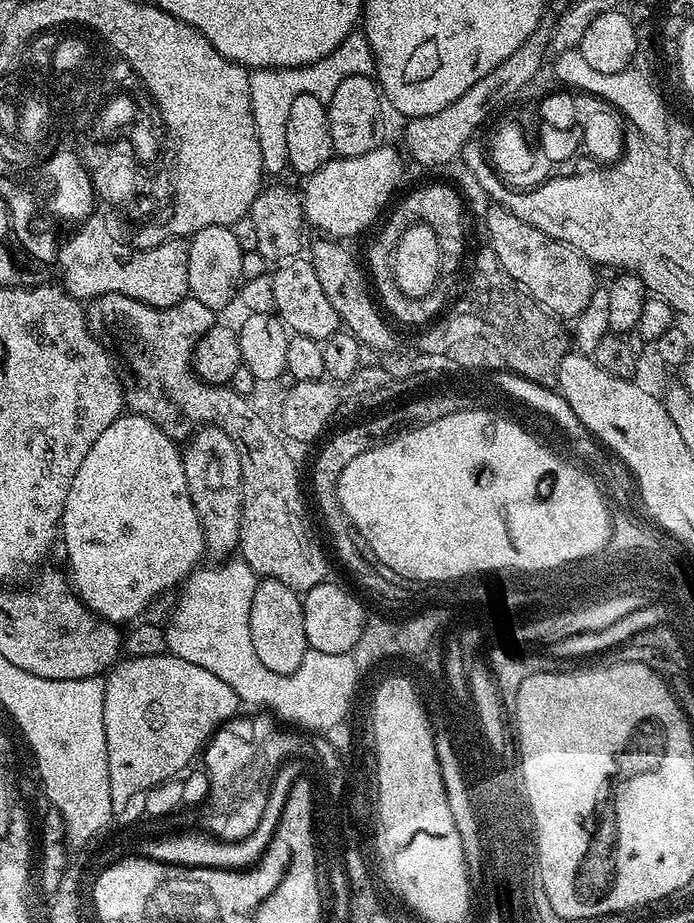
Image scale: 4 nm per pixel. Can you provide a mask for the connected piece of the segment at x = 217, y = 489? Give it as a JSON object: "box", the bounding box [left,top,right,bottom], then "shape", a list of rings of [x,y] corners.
{"box":[183,424,242,558],"shape":[[[213,424],[195,429],[188,449],[183,449],[186,486],[192,495],[192,505],[204,531],[204,550],[212,558],[228,558],[240,543],[242,514],[242,462],[230,434]]]}

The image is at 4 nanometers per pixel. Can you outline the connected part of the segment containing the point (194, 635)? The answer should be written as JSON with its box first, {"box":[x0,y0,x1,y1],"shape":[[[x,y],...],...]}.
{"box":[164,558,354,733],"shape":[[[228,558],[213,564],[216,564],[213,568],[193,568],[187,580],[183,581],[175,607],[164,628],[168,652],[186,662],[194,662],[194,666],[202,666],[202,670],[210,670],[210,674],[218,674],[218,678],[229,684],[245,705],[257,704],[257,709],[267,710],[285,725],[309,733],[318,733],[326,726],[336,726],[344,715],[345,707],[349,706],[349,693],[354,691],[353,659],[344,659],[342,654],[322,654],[308,650],[295,675],[283,676],[268,670],[258,660],[258,655],[251,646],[250,606],[257,585],[252,567],[242,558]]]}

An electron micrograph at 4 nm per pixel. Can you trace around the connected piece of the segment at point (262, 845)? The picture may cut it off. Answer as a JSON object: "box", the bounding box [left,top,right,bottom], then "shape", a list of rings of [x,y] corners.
{"box":[156,757,306,869],"shape":[[[289,757],[280,765],[272,783],[268,787],[268,800],[266,806],[254,827],[249,834],[237,842],[228,842],[217,840],[215,837],[202,832],[188,832],[186,834],[175,833],[167,838],[172,844],[161,845],[160,852],[156,858],[167,864],[175,864],[177,866],[202,866],[204,868],[221,868],[221,869],[245,869],[253,865],[259,859],[261,853],[264,852],[269,844],[270,838],[273,837],[274,830],[277,828],[278,822],[281,820],[281,812],[285,808],[286,798],[293,787],[296,779],[305,775],[306,762],[299,757]]]}

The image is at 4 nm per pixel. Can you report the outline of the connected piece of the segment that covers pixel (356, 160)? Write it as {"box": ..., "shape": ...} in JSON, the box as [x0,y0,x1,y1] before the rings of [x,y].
{"box":[302,142,405,242],"shape":[[[384,142],[366,154],[328,160],[326,166],[307,177],[305,184],[308,185],[302,188],[305,221],[320,231],[317,233],[340,242],[347,241],[347,236],[356,236],[366,231],[377,219],[376,224],[389,207],[388,199],[395,194],[396,183],[404,176],[405,157],[401,149],[396,148]]]}

